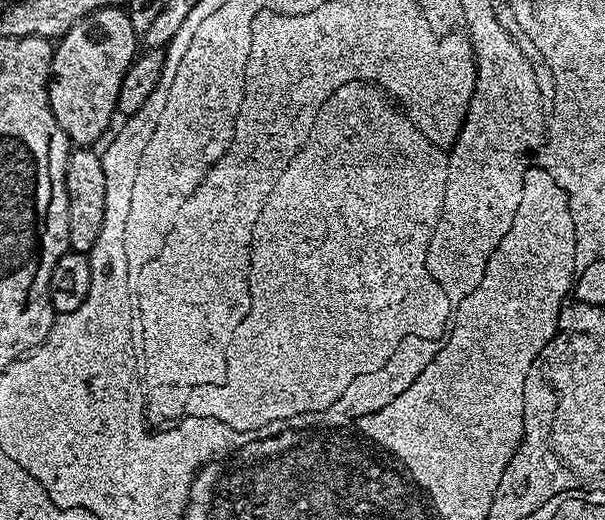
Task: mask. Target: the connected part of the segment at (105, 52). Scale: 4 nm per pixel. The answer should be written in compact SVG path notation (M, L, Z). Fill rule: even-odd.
M99 8L97 12L82 18L82 22L75 24L65 36L60 37L52 53L48 97L54 110L54 118L58 118L58 126L62 126L73 145L92 146L95 145L95 140L105 139L104 131L111 126L112 116L117 115L116 103L122 78L137 55L138 34L134 26L130 26L130 18L124 8Z

